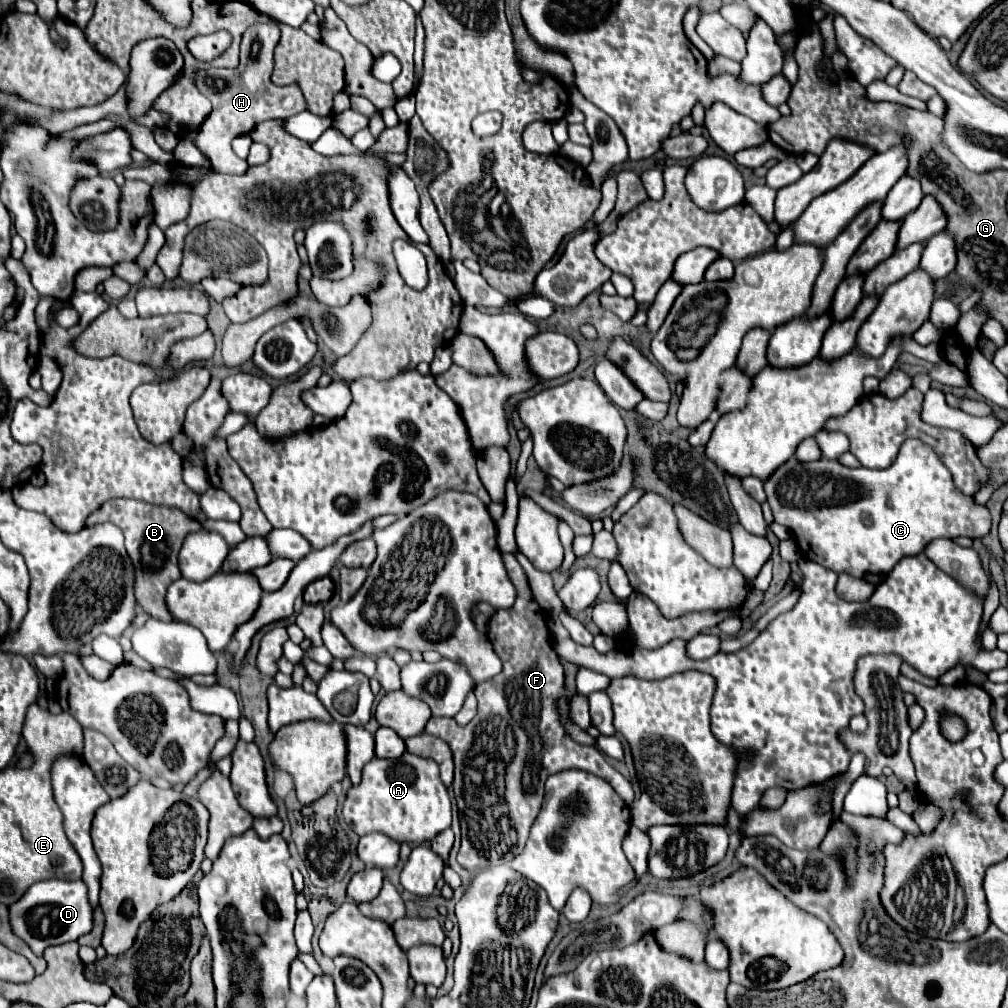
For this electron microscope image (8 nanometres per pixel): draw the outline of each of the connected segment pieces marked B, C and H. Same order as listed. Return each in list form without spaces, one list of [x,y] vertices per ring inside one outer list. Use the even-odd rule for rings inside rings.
[[[112,498],[104,502],[104,506],[86,518],[86,526],[94,526],[98,522],[116,524],[126,536],[126,550],[136,568],[136,600],[140,608],[144,608],[152,618],[170,622],[172,614],[166,608],[166,588],[182,576],[178,568],[178,552],[182,548],[182,540],[186,534],[196,532],[200,524],[178,508],[156,506],[134,498]]]
[[[906,440],[896,462],[884,470],[870,470],[864,466],[846,468],[838,460],[828,458],[820,458],[816,462],[798,462],[792,456],[768,476],[764,490],[774,520],[794,534],[796,546],[804,558],[818,562],[836,574],[848,574],[854,578],[862,578],[864,574],[888,574],[898,560],[924,552],[924,548],[936,538],[982,538],[992,526],[990,510],[982,504],[976,504],[972,496],[962,494],[954,486],[952,474],[936,456],[936,452],[920,440]],[[806,476],[832,476],[838,484],[838,500],[832,504],[826,500],[822,502],[820,494],[818,500],[816,494],[808,496],[808,482],[800,482],[806,480]]]
[[[276,20],[256,22],[242,34],[242,50],[240,50],[240,66],[234,70],[228,68],[208,68],[196,74],[196,88],[212,102],[212,112],[206,118],[206,154],[212,166],[220,173],[243,174],[248,164],[240,159],[230,148],[232,138],[238,134],[248,134],[254,126],[270,118],[288,118],[306,110],[306,98],[296,84],[292,86],[276,86],[270,82],[270,74],[274,70],[274,48],[280,40],[280,26]],[[292,94],[296,102],[294,108],[282,108],[284,96]]]

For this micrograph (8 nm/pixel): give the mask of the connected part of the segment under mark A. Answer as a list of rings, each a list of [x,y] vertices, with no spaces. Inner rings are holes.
[[[404,752],[400,758],[374,758],[364,766],[362,782],[348,790],[342,816],[358,834],[388,832],[398,842],[426,842],[450,828],[452,804],[434,760]]]

